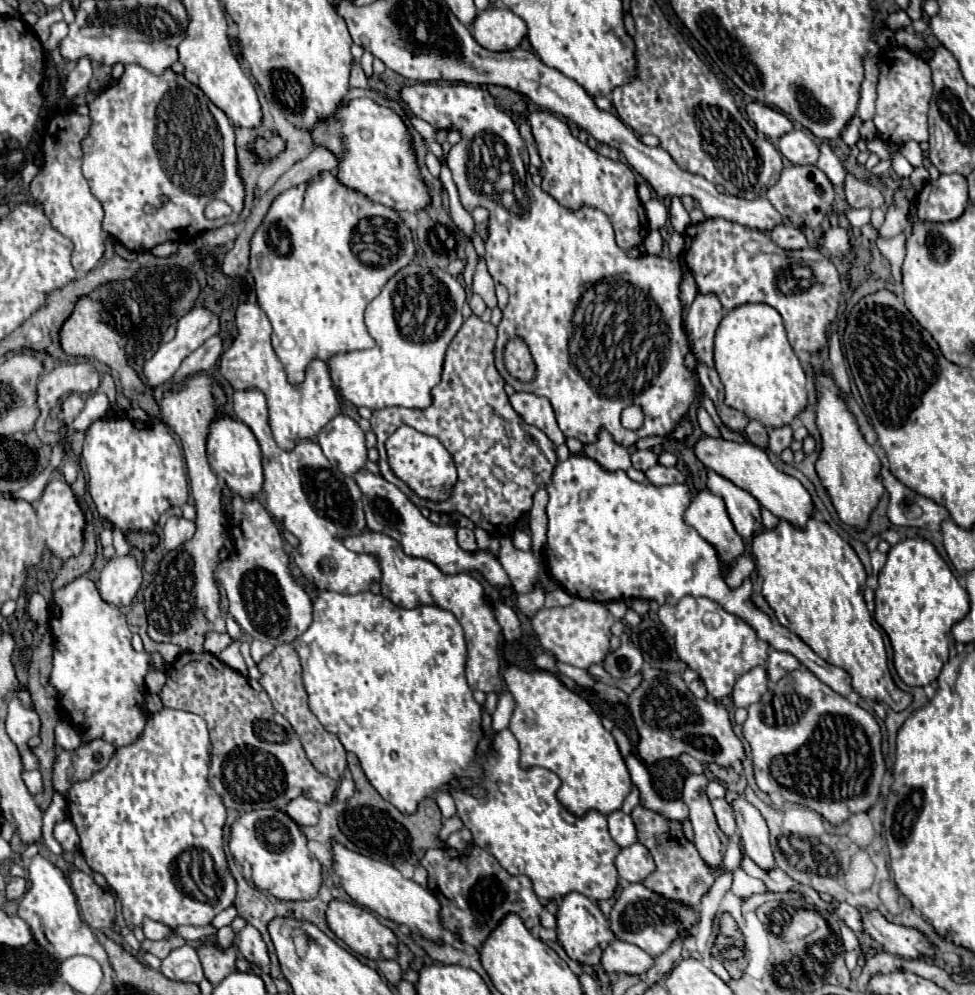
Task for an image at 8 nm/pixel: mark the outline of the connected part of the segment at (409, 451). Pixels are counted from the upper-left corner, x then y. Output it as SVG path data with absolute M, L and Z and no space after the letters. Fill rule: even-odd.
M408 425L398 427L386 441L386 453L390 469L402 479L418 497L432 501L446 501L452 497L452 489L458 481L458 471L450 451L432 435L424 435Z

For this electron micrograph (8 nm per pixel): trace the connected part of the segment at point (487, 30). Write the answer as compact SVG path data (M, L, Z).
M504 7L480 11L472 23L472 37L488 51L514 49L526 35L526 23Z

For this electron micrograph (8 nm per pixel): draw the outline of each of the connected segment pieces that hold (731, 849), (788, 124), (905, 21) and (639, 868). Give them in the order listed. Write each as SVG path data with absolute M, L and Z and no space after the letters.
M730 839L730 841L728 841L728 849L726 849L726 855L724 855L724 861L722 861L722 869L720 869L720 871L726 871L726 869L734 871L734 869L738 867L738 863L740 863L740 845L738 845L734 839Z
M756 101L748 103L746 113L748 113L748 119L756 125L756 129L770 139L778 139L780 135L792 131L792 121L784 113L772 107L766 107L762 103L756 103Z
M903 10L890 14L886 21L886 26L894 32L899 28L906 27L910 24L911 20Z
M634 843L630 847L620 849L616 857L616 869L624 881L640 883L644 881L644 877L648 877L648 873L652 873L654 861L648 849L644 849L644 845Z

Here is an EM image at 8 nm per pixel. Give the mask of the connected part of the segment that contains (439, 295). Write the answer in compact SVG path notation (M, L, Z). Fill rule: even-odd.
M410 263L400 269L382 291L368 303L366 307L366 327L370 337L376 341L376 347L368 351L352 351L352 353L336 353L328 359L328 369L334 387L342 393L342 397L356 407L382 409L382 407L410 407L424 409L432 403L430 389L438 385L444 353L458 329L462 327L462 305L466 301L466 291L462 283L452 277L448 271L434 267L434 273L428 267L418 263Z

